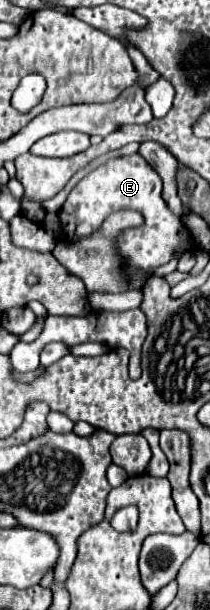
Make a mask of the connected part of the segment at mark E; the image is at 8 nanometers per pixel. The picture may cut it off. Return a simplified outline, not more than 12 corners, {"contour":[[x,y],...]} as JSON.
{"contour":[[139,156],[85,176],[59,210],[63,238],[95,232],[119,210],[145,224],[117,242],[127,270],[153,270],[183,222]]}

